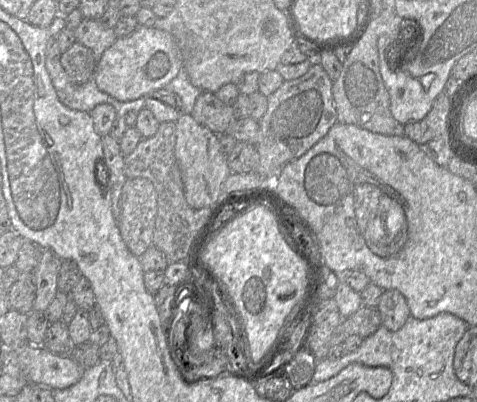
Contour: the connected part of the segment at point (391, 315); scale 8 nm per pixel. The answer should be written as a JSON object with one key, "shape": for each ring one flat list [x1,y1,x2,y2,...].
{"shape":[[383,290,377,309,381,324,391,331,399,330,410,316,407,300,398,290]]}

